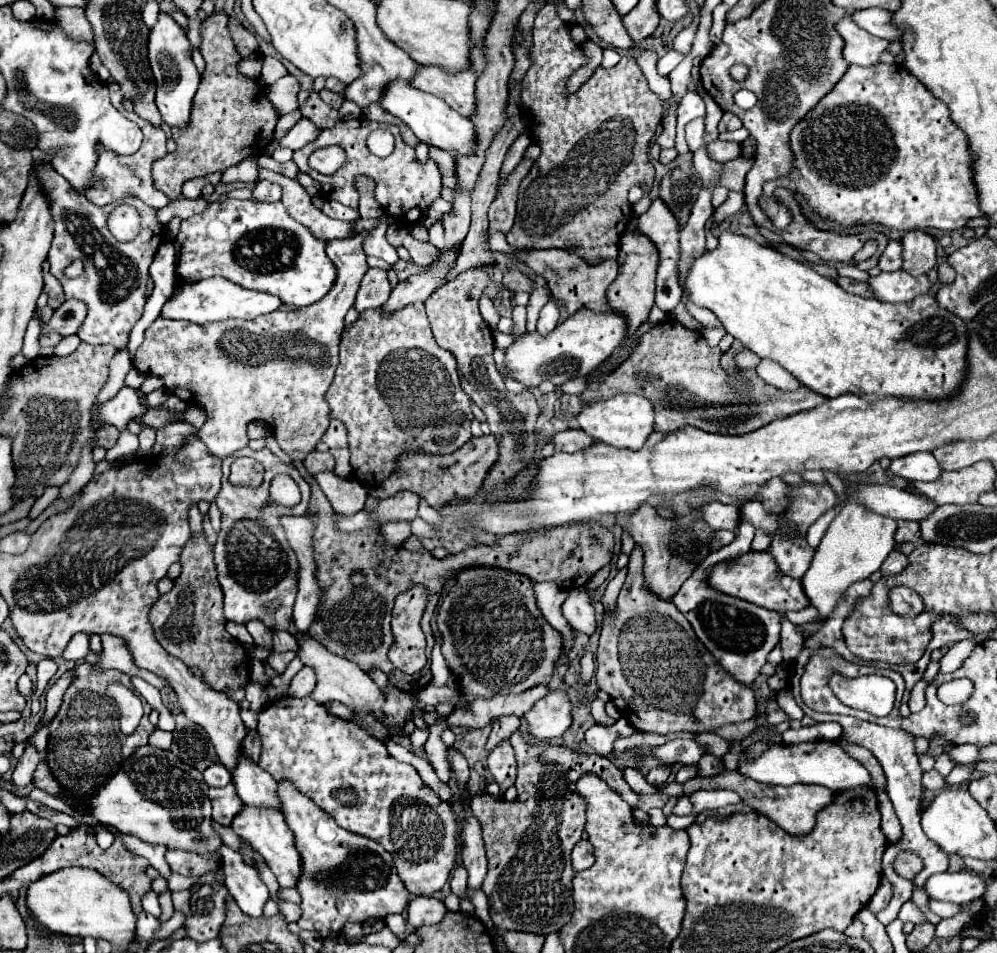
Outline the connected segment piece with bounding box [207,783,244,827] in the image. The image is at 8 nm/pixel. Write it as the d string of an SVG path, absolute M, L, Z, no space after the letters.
M232 783L222 789L208 789L207 795L212 801L212 819L226 827L234 821L234 815L238 815L244 805L242 799L238 799Z

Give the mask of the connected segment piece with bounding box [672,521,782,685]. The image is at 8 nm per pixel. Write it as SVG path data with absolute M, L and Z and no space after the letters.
M746 521L740 523L736 539L730 545L710 553L702 561L702 565L698 565L694 575L682 585L678 595L672 599L674 605L678 607L678 611L682 611L682 615L690 621L690 625L692 625L696 637L702 641L702 645L712 653L712 657L722 665L722 669L726 669L742 685L754 683L754 679L760 673L760 667L766 663L768 653L780 643L780 631L782 631L780 615L776 611L762 609L744 599L716 591L714 587L710 587L708 575L716 563L730 561L730 559L736 559L736 557L748 553L752 537L754 537L754 527L750 527L750 523L746 523Z

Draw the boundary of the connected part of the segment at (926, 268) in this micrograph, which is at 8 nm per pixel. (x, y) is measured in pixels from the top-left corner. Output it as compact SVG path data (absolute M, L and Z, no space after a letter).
M910 231L902 237L902 269L910 275L926 275L936 265L936 239L926 231Z

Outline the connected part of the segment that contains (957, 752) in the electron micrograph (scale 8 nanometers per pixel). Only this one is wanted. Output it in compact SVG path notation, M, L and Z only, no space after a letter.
M956 745L950 749L950 759L954 759L956 765L962 765L962 763L972 763L980 753L980 747L976 745Z

